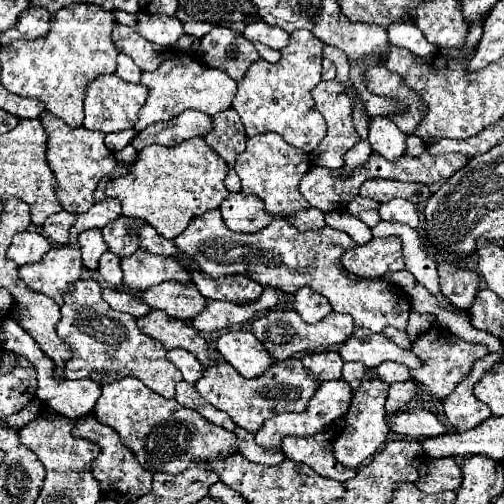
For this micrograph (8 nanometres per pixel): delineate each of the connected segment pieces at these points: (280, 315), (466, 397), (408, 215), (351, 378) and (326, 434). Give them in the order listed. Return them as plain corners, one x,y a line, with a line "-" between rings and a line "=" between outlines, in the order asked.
270,311
252,323
252,333
270,351
274,361
290,359
296,353
314,353
314,351
334,349
334,347
342,345
344,339
352,337
352,329
354,329
352,317
342,315
342,313
334,313
334,311
326,319
314,323
314,325
304,323
296,311
=
488,353
484,359
480,359
474,365
472,373
442,401
444,413
456,431
460,431
460,433
470,431
482,423
484,419
492,416
490,407
486,407
480,399
474,397
472,387
484,375
484,371
488,371
498,361
502,361
500,355
=
392,199
388,203
382,203
378,213
384,221
398,221
398,223
404,223
414,229
420,225
418,207
406,199
=
344,363
342,379
352,387
352,391
358,391
360,383
364,379
364,373
366,373
364,365
360,365
360,363
=
338,421
328,425
326,431
320,431
312,437
288,437
282,441
284,455
296,463
304,463
312,467
318,475
336,479
336,481
348,481
356,475
356,469
346,469
342,467
334,455
332,455
332,441
336,439
338,433

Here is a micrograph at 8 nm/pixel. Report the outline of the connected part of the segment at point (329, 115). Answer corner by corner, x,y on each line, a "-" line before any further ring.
320,81
314,89
312,89
312,99
316,101
316,109
324,115
326,125
328,125
328,133
326,137
320,141
320,145
316,147
316,151
310,153
310,163
312,165
320,165
326,169
338,169
342,167
342,157
344,153
356,145
360,141
354,125
352,125
352,101
346,97
346,89
340,81

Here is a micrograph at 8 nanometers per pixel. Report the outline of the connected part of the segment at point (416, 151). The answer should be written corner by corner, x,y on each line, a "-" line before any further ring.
408,135
408,139
406,139
406,155
416,157
416,155
422,155
424,151
426,151
424,141
420,141
416,135

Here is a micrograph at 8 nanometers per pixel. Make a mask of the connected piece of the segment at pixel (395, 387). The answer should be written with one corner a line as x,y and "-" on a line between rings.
412,379
404,383
392,383
388,387
388,399
386,399
388,417
392,417
400,407
404,407
414,395
416,395
416,383

